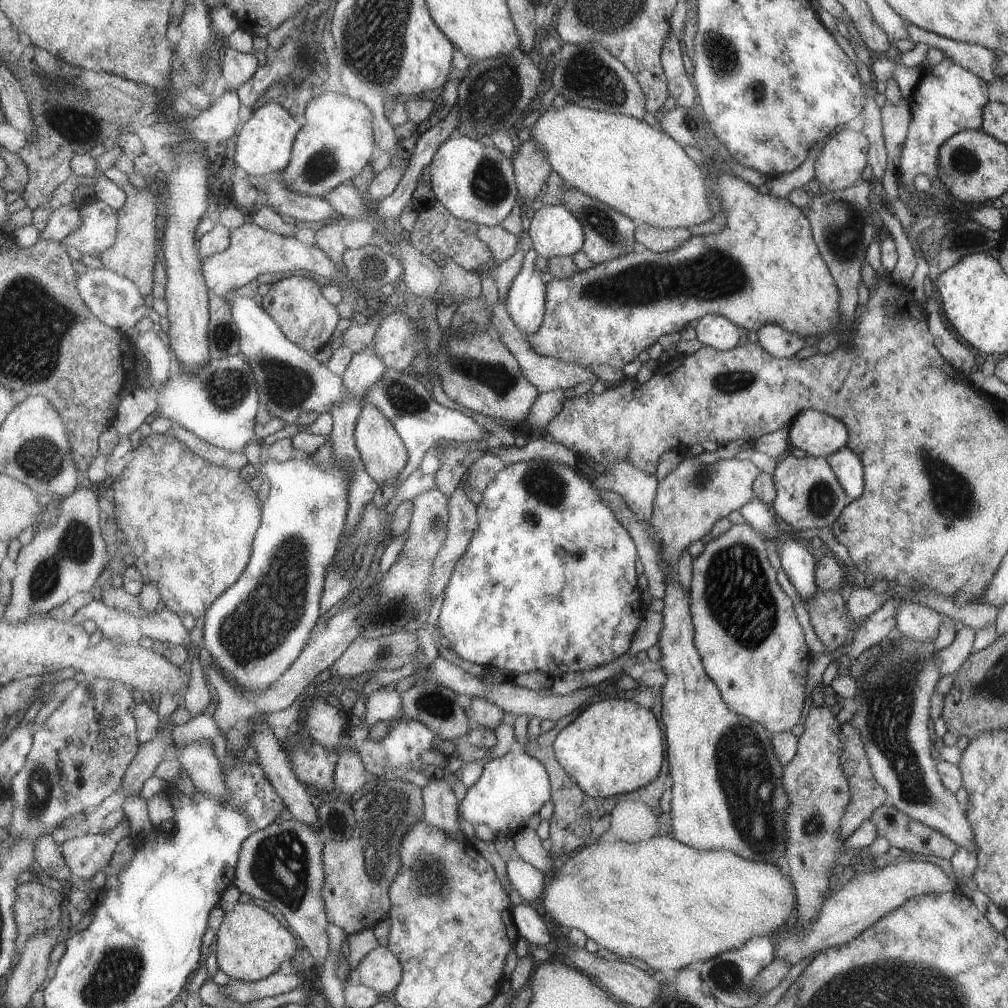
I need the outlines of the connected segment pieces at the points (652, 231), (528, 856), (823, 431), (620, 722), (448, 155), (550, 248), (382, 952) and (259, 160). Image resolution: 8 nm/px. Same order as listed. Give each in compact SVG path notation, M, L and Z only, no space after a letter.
M637 223L635 239L654 253L664 253L676 249L691 236L685 227L660 229L645 223Z
M521 827L511 835L515 856L530 864L543 874L551 868L551 859L541 847L541 842L535 831L529 827Z
M809 408L792 420L787 434L789 445L814 457L831 455L848 443L848 429L842 421Z
M622 699L589 704L557 733L552 749L561 768L588 797L607 799L651 783L663 760L663 738L651 710Z
M465 135L448 137L437 147L428 169L435 200L462 221L492 227L499 225L513 208L515 180L511 158L495 147L485 146Z
M539 204L535 211L530 212L530 225L527 232L532 247L537 256L546 259L551 257L571 257L574 252L581 250L584 242L583 225L578 218L568 209L561 205Z
M377 945L354 968L355 981L373 989L381 997L389 997L402 976L400 961L387 948Z
M268 103L258 108L251 118L243 123L238 133L233 157L235 165L243 168L249 176L261 176L269 172L281 173L292 162L292 150L301 127L281 103Z

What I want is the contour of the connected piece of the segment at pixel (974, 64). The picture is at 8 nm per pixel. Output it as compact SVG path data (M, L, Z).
M903 18L902 24L913 43L923 42L923 44L927 44L928 48L937 48L944 54L944 58L947 57L955 64L976 73L986 83L993 80L993 63L996 59L994 50L939 36L937 33L926 31L924 28L911 24Z

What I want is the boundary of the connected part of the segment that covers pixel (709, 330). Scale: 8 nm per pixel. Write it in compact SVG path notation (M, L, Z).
M703 315L695 324L696 339L718 351L728 351L739 342L739 327L724 316Z

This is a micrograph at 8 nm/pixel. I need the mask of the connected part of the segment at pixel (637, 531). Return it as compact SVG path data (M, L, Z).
M690 454L684 455L683 460L678 466L656 484L656 496L653 502L652 516L649 521L640 521L636 513L625 504L622 496L616 492L601 489L601 500L613 508L612 512L617 512L617 520L621 520L624 528L629 528L629 536L637 540L637 552L640 555L640 561L644 574L647 579L651 600L657 600L664 595L664 584L666 583L666 573L662 571L662 566L674 566L681 551L684 551L693 540L705 540L711 530L711 526L722 517L726 517L731 510L739 510L745 503L748 503L754 495L752 493L752 483L760 471L749 461L749 459L718 459L712 464L702 463L697 456Z

